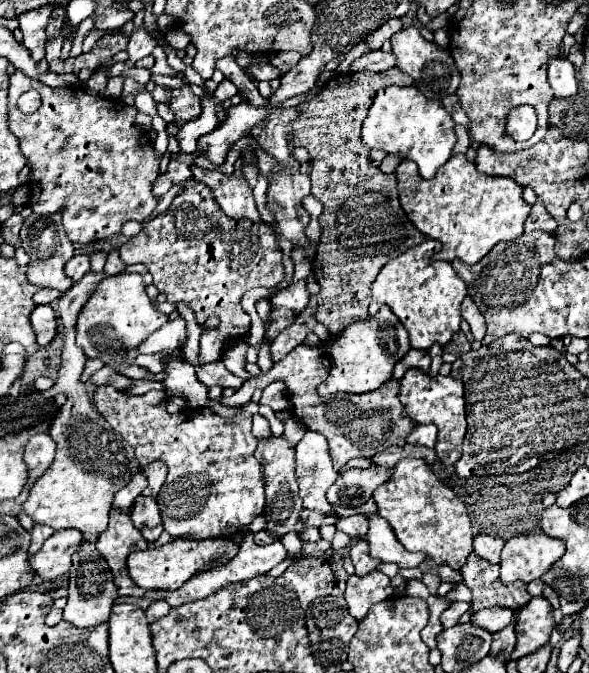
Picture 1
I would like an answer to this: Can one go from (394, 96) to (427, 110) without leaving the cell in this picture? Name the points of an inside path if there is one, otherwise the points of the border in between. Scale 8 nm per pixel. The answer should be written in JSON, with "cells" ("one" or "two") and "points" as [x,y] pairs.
{"cells":"one","points":[[411,101]]}

